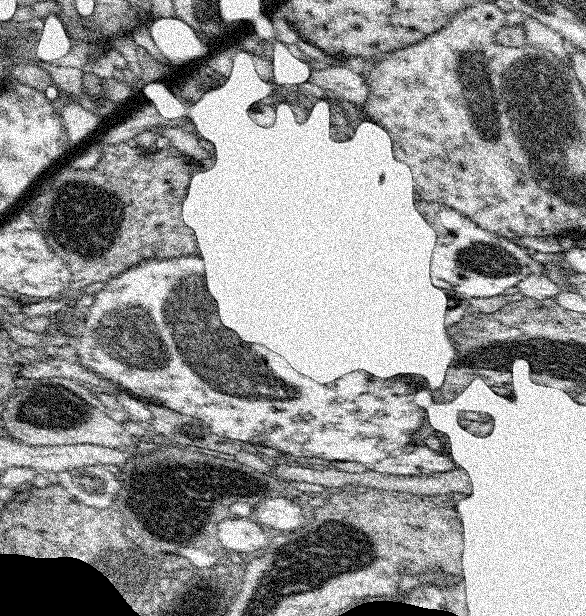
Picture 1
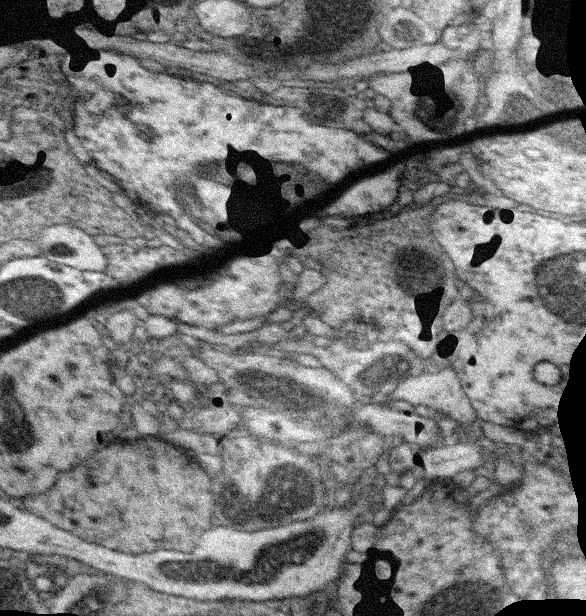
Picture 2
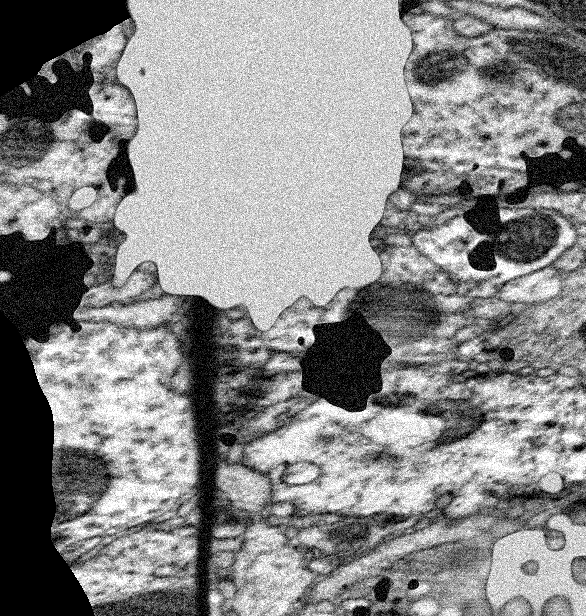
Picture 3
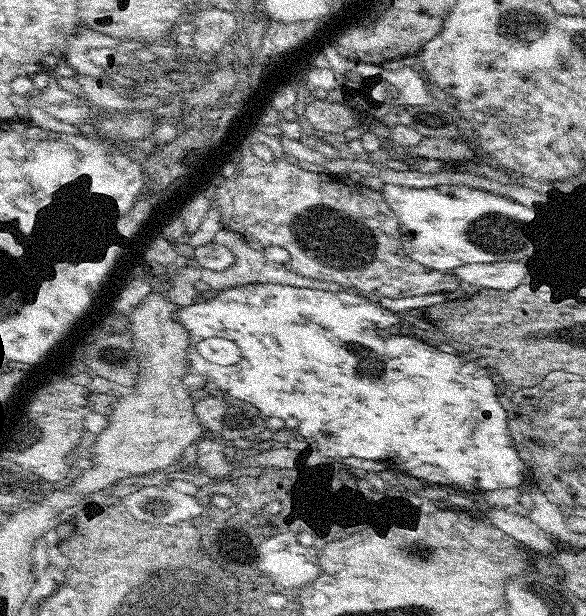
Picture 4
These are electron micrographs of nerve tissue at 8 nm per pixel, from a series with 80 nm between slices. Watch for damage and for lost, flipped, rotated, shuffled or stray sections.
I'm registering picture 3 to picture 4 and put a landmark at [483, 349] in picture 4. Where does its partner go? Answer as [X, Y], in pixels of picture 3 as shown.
[560, 358]

